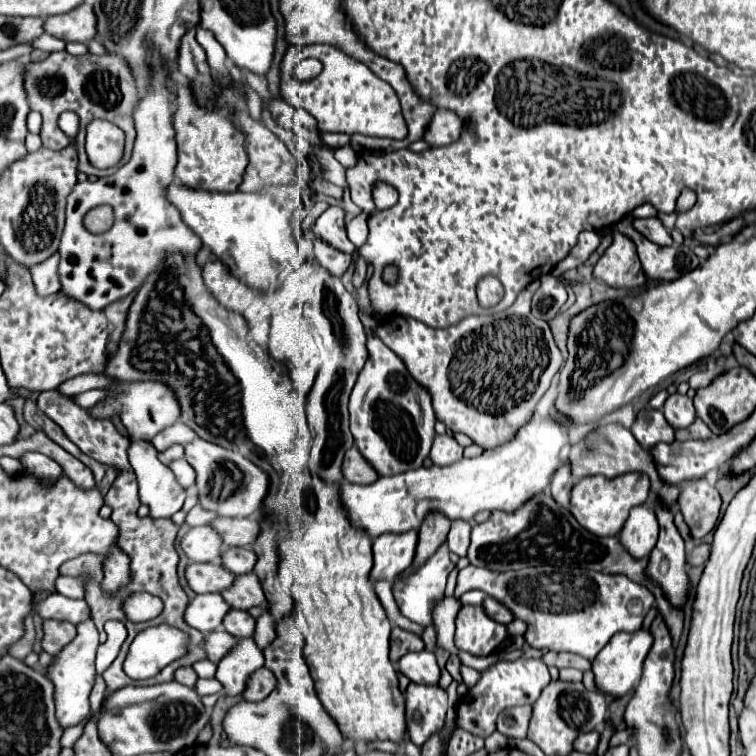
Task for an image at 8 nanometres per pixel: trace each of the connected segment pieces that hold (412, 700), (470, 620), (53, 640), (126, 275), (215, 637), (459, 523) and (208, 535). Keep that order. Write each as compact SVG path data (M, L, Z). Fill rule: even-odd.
M411 682L405 692L405 708L409 738L421 746L431 734L445 726L447 692L438 685Z
M463 606L457 614L455 646L475 656L495 652L507 638L507 628L491 620L483 606Z
M43 620L43 640L41 646L45 652L55 656L63 646L75 638L77 630L73 624L63 620Z
M159 68L149 88L149 94L139 102L139 108L135 110L133 116L137 138L131 160L107 178L99 178L95 182L89 180L79 182L67 196L67 224L57 250L61 256L57 274L61 280L61 292L77 302L83 302L91 310L103 310L111 302L117 302L119 298L125 298L141 288L143 282L147 280L147 274L151 274L151 270L155 270L155 266L159 266L159 262L169 254L179 252L183 256L195 256L203 246L201 238L187 224L183 224L179 210L167 200L167 186L175 180L173 168L177 164L177 144L171 126L171 108L169 108L171 94L163 84L165 84L165 72ZM101 204L109 204L113 208L115 222L105 234L93 236L83 228L83 216L87 210Z
M215 630L215 632L205 636L205 646L203 648L207 652L207 658L217 664L219 658L223 658L235 644L237 644L237 638L233 638L225 630Z
M451 520L451 530L447 534L449 550L457 556L465 556L470 545L471 524L465 520Z
M197 526L181 538L181 548L191 560L189 564L219 564L223 542L211 526Z

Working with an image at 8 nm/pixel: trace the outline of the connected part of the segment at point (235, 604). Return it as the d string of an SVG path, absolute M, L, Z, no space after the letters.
M253 572L245 576L235 576L233 586L229 586L227 590L221 590L219 594L231 608L237 608L237 610L249 610L253 606L265 604L261 582Z

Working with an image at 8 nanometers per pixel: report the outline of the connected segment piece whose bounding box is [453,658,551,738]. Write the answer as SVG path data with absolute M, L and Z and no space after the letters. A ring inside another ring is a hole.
M517 658L517 660L499 660L493 666L485 668L481 672L481 678L469 692L463 696L463 700L455 708L455 722L453 730L459 726L475 736L487 738L489 734L495 732L495 720L497 714L503 708L511 706L523 706L523 704L533 704L541 690L551 682L549 668L543 660L537 658Z

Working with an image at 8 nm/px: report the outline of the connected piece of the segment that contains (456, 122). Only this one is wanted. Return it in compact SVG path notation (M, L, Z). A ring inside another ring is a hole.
M435 110L423 140L429 146L447 146L459 138L463 130L463 120L451 110Z

